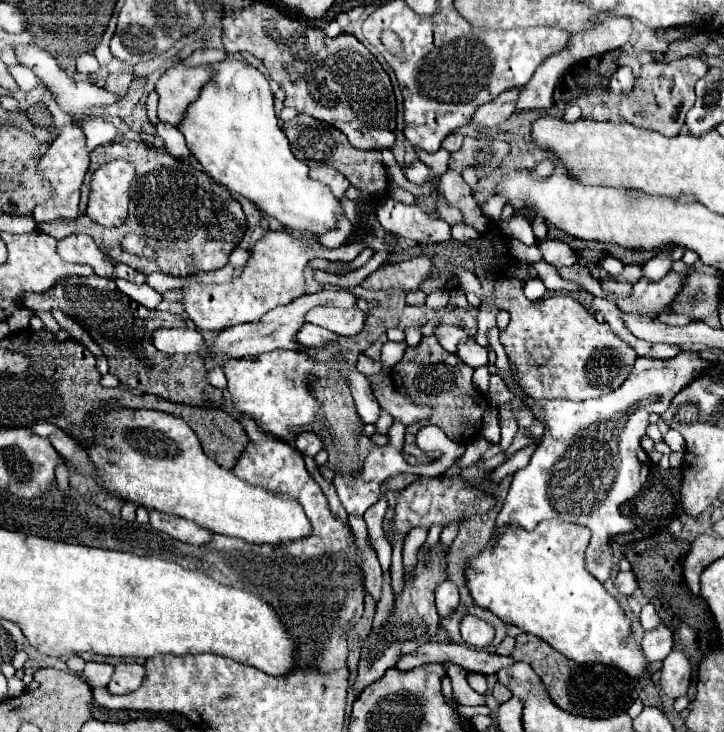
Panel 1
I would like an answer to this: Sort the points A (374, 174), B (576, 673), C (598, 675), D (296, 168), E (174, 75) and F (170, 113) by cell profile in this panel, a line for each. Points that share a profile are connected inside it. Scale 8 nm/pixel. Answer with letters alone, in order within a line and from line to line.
A
B C
D
E F

